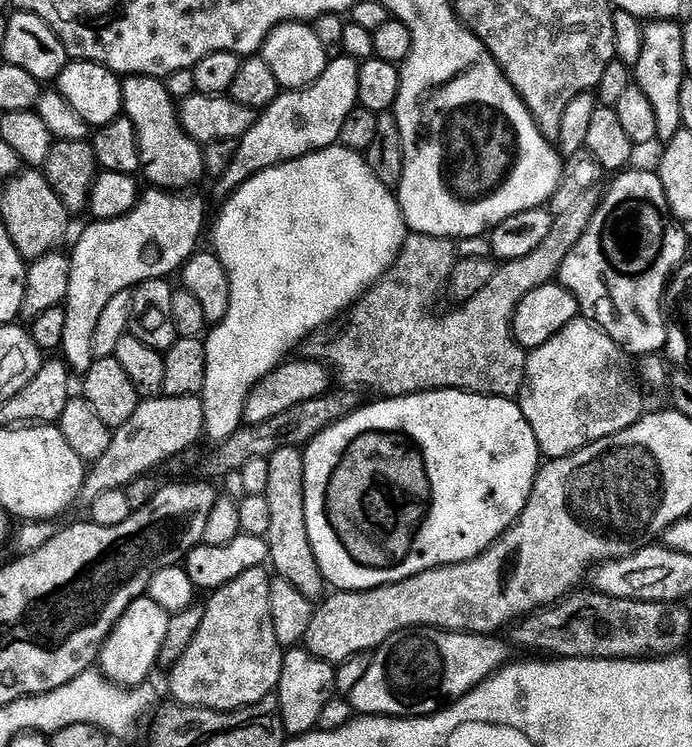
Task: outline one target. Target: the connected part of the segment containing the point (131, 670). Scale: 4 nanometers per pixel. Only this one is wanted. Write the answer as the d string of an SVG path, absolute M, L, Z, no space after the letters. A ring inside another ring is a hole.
M147 598L135 600L105 640L98 657L99 671L124 689L138 688L146 683L157 671L160 655L165 655L169 619L170 613L158 606L158 602Z

